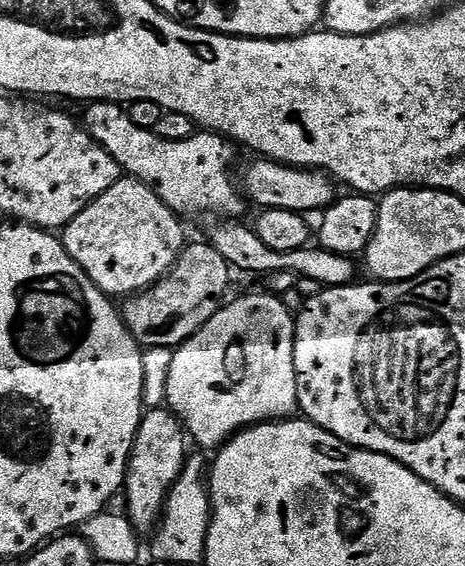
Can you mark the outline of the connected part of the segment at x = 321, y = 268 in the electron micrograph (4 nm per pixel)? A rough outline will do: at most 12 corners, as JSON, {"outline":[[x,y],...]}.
{"outline":[[244,221],[206,235],[229,268],[289,271],[323,287],[357,278],[351,258],[319,245],[278,253]]}

